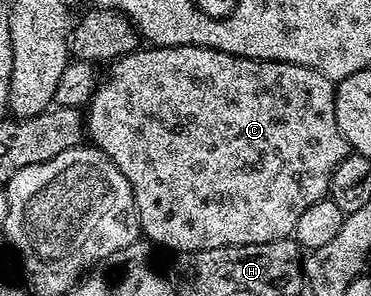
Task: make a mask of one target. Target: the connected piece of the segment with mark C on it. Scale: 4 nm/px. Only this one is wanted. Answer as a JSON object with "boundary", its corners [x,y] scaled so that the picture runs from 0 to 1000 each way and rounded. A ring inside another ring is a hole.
{"boundary":[[[528,152],[469,159],[377,159],[296,209],[288,264],[264,277],[229,358],[229,449],[243,486],[272,507],[315,564],[358,632],[358,672],[375,730],[383,797],[410,831],[472,841],[474,858],[518,855],[574,834],[617,834],[660,821],[725,821],[760,801],[784,801],[809,845],[836,848],[892,818],[919,767],[925,723],[884,662],[898,578],[935,534],[941,493],[919,429],[887,429],[887,321],[900,318],[906,277],[833,226],[755,206],[695,206],[668,193],[617,186],[606,172],[555,166]]]}

